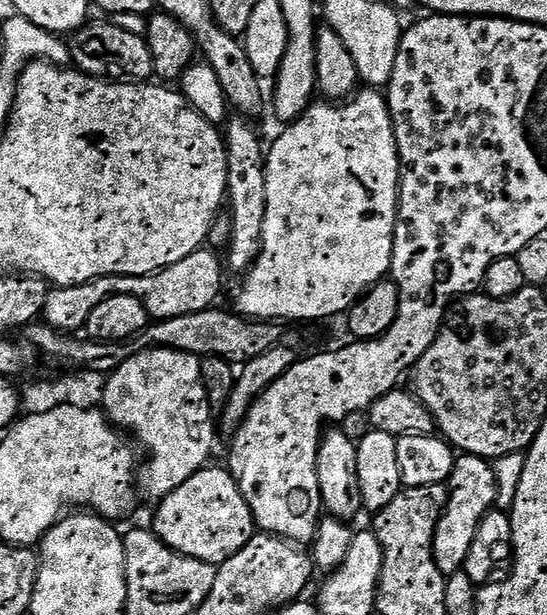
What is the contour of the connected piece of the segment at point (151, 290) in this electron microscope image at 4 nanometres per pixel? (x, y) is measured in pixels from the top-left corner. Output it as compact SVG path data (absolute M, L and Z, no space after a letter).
M201 250L182 258L182 262L174 262L174 266L163 268L161 272L152 272L148 276L104 276L101 280L91 280L89 284L79 284L69 288L49 287L42 313L43 323L49 324L57 332L76 334L87 325L90 318L90 310L98 306L107 296L116 294L130 294L146 306L149 317L153 321L165 320L166 318L178 318L178 314L198 314L198 310L206 310L217 303L220 296L220 283L224 280L224 272L220 269L220 260L209 250Z

